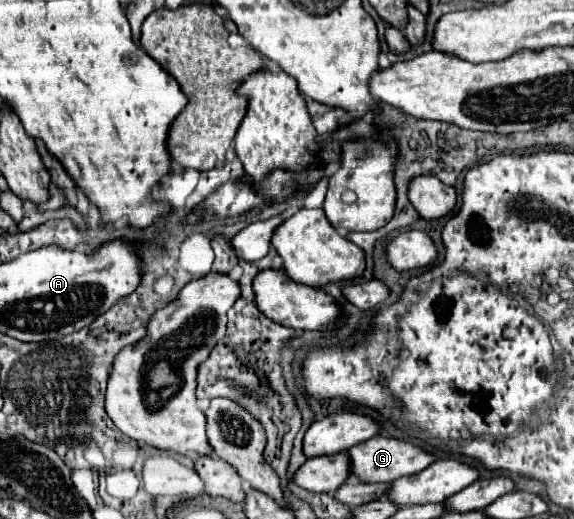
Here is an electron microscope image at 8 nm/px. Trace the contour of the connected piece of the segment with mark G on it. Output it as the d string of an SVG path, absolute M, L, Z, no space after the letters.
M375 436L367 442L355 444L347 450L347 454L351 458L351 474L357 476L359 482L365 482L365 484L369 484L369 482L389 484L395 478L417 474L419 470L425 470L431 462L435 462L435 456L431 456L423 448L417 448L409 442L401 442L395 438L387 438L387 436Z

